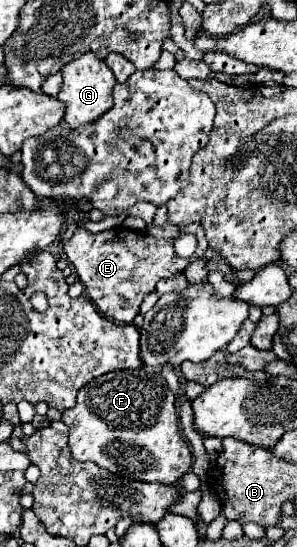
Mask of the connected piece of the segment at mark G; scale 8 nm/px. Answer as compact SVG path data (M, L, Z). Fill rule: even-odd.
M84 53L82 57L70 61L68 65L62 67L62 89L58 93L58 99L66 105L66 115L64 119L68 121L70 129L86 125L90 121L96 121L106 109L112 105L112 87L116 85L114 75L106 67L106 63L94 53Z

